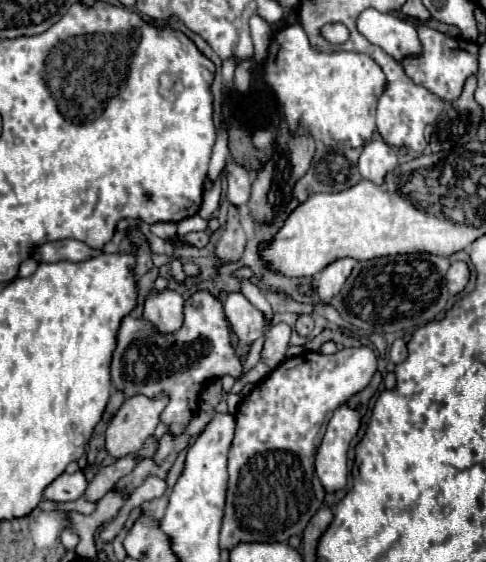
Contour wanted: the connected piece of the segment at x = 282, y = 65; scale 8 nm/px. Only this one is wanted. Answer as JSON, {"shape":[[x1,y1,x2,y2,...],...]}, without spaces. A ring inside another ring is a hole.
{"shape":[[288,25,276,33,266,59,266,83,276,93,290,127,302,121,314,139,342,141,344,147,362,147,372,139,376,103,388,85,384,69,370,55,354,51,324,53,308,41,302,25]]}

